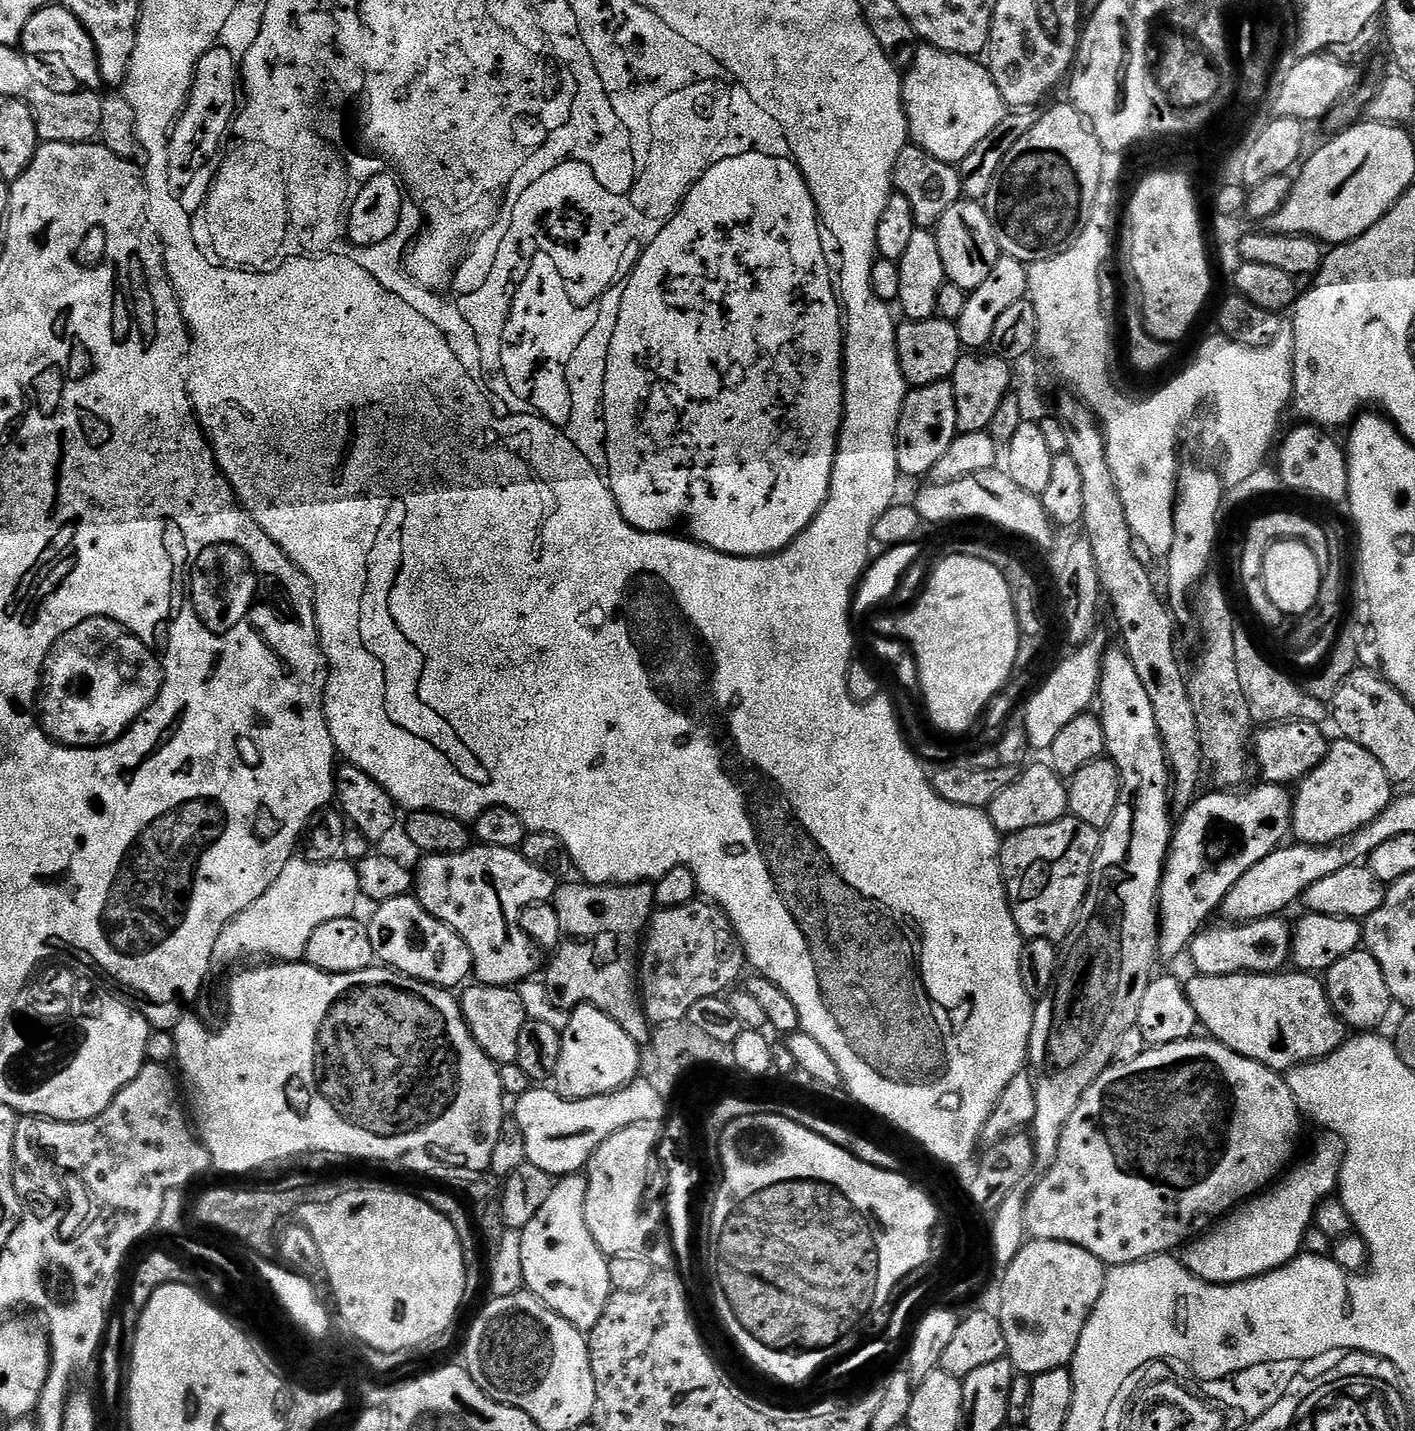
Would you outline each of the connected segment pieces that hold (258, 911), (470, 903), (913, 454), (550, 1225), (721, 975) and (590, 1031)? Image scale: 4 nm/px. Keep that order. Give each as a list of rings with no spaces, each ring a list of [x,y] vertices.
[[[289,860],[266,894],[224,927],[214,946],[213,961],[236,964],[247,956],[269,956],[267,959],[272,962],[303,961],[304,948],[318,926],[326,926],[334,918],[346,918],[357,911],[356,899],[361,899],[362,893],[360,885],[354,882],[353,865],[344,860],[308,860]]]
[[[473,846],[458,854],[425,855],[420,869],[414,872],[414,895],[420,905],[434,918],[449,924],[462,939],[472,955],[472,971],[481,984],[506,988],[519,986],[533,979],[540,968],[541,949],[528,937],[520,925],[520,915],[531,904],[548,902],[556,895],[558,881],[546,870],[538,870],[519,851],[510,848]]]
[[[939,380],[937,384],[927,384],[921,388],[912,388],[902,406],[902,414],[896,431],[896,453],[901,477],[925,476],[946,454],[950,442],[958,435],[956,423],[958,410],[954,390],[948,380]]]
[[[580,1174],[565,1176],[553,1187],[542,1210],[538,1210],[536,1217],[520,1232],[527,1291],[581,1330],[591,1330],[598,1318],[602,1318],[614,1291],[608,1269],[609,1257],[592,1237],[584,1217],[587,1199],[587,1179]]]
[[[697,898],[686,906],[660,908],[653,912],[642,940],[642,955],[638,961],[638,991],[648,1023],[659,1026],[685,1019],[690,1006],[702,1002],[702,998],[727,993],[733,987],[731,984],[740,975],[745,975],[744,968],[746,969],[744,947],[740,945],[740,938],[736,935],[730,918],[715,902]]]
[[[589,1004],[571,1009],[568,1027],[563,1029],[558,1054],[558,1066],[554,1073],[554,1090],[567,1100],[585,1100],[591,1096],[601,1096],[607,1092],[616,1092],[625,1088],[641,1075],[641,1045],[635,1044],[602,1010]]]

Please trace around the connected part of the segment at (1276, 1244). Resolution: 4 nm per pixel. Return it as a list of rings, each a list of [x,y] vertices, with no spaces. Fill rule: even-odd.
[[[1328,1139],[1332,1140],[1322,1141],[1312,1157],[1300,1165],[1297,1163],[1283,1177],[1284,1181],[1273,1183],[1263,1195],[1251,1197],[1223,1217],[1203,1238],[1191,1241],[1182,1256],[1185,1266],[1208,1284],[1240,1284],[1255,1276],[1265,1276],[1301,1255],[1304,1231],[1313,1227],[1316,1207],[1338,1188],[1342,1144],[1339,1139]]]

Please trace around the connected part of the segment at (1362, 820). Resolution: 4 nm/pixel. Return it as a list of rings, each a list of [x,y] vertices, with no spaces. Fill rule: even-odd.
[[[1337,739],[1328,756],[1312,773],[1299,781],[1292,810],[1292,832],[1302,844],[1335,844],[1374,822],[1394,799],[1394,781],[1382,770],[1382,762],[1358,742]]]

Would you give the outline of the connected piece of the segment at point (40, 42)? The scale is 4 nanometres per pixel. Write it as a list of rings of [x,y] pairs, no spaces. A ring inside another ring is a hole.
[[[49,4],[45,8],[40,8],[27,20],[26,26],[23,27],[20,46],[29,57],[58,56],[73,80],[80,83],[77,85],[83,89],[96,90],[103,85],[100,59],[93,39],[82,26],[80,19],[59,4]]]

